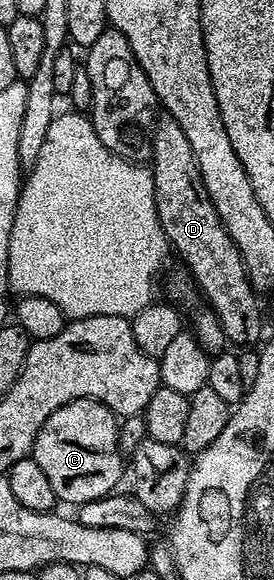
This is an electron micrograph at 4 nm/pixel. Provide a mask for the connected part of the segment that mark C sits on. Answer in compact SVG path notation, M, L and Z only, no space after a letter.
M76 399L51 413L43 421L33 446L32 458L47 473L58 502L78 507L85 502L112 494L123 473L123 461L117 452L118 416L110 407L93 399Z

